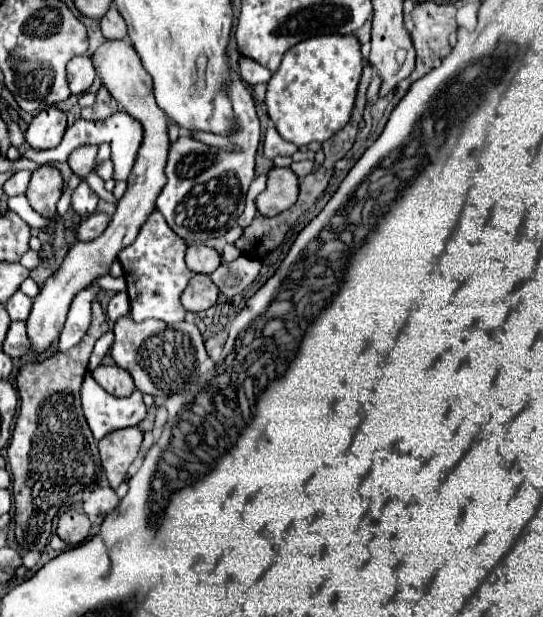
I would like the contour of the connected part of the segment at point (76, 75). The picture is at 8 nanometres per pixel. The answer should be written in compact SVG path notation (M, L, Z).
M77 56L67 64L67 80L73 94L83 94L95 80L95 68L89 56Z

